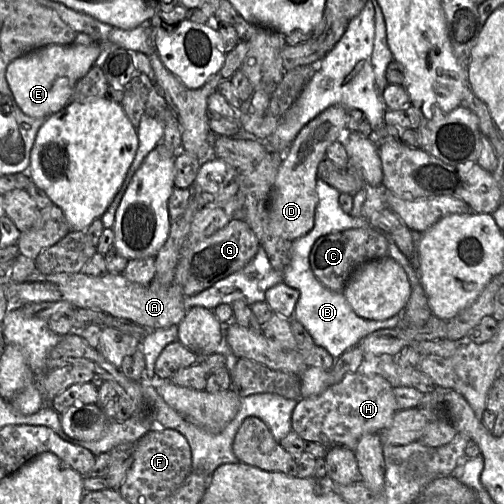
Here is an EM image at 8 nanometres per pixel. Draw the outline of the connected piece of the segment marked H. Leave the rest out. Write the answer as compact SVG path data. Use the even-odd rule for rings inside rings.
M349 374L321 394L298 400L291 417L292 430L305 441L318 442L327 448L344 446L354 451L362 436L382 432L399 411L393 389L380 374Z

